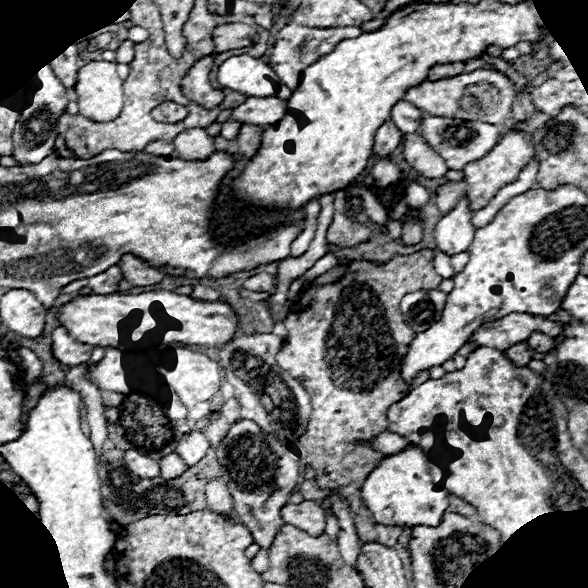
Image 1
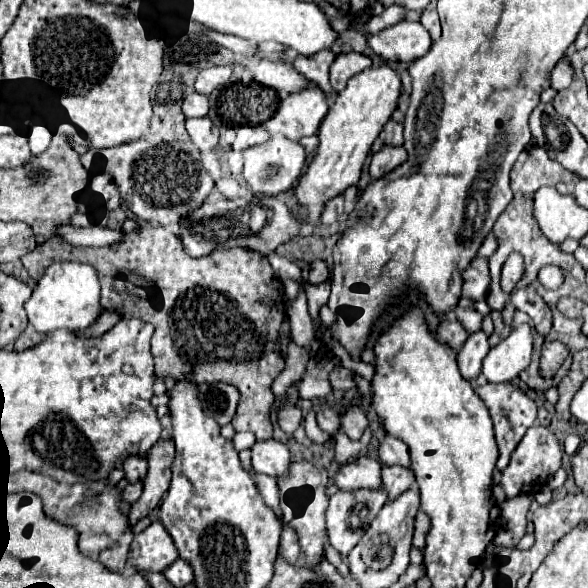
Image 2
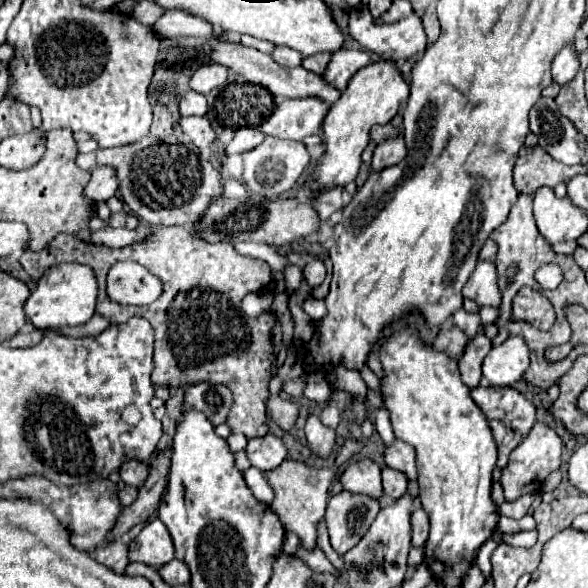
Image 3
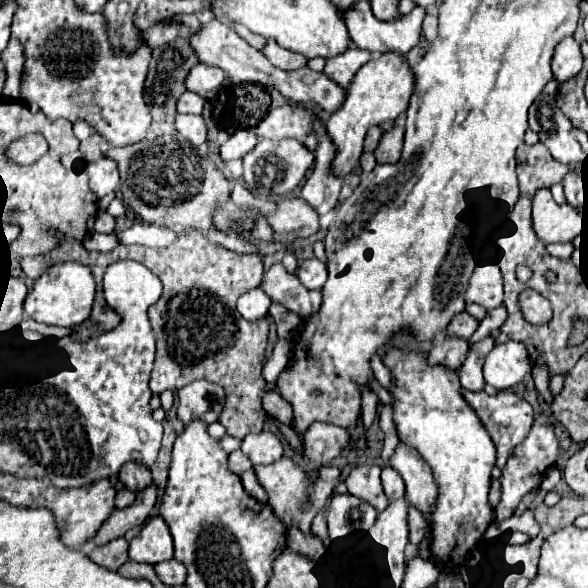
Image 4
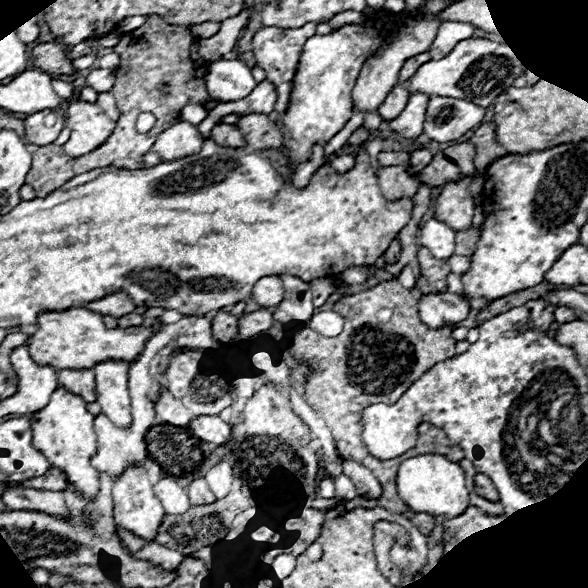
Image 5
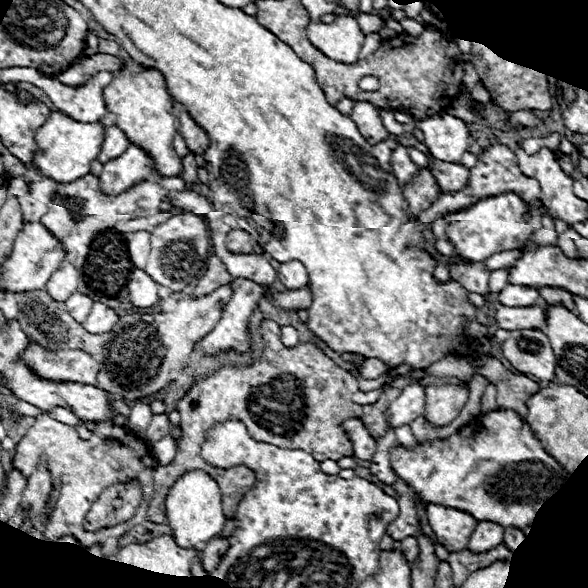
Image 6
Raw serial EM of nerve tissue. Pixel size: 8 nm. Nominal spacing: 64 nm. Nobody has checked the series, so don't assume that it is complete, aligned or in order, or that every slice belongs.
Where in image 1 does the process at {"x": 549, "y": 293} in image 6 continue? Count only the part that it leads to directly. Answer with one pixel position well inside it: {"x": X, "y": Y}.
{"x": 437, "y": 71}

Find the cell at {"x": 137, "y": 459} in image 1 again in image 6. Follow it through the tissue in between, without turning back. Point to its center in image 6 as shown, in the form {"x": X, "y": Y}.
{"x": 62, "y": 285}

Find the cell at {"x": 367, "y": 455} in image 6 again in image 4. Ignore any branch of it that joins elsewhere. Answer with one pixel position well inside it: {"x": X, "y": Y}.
{"x": 204, "y": 400}

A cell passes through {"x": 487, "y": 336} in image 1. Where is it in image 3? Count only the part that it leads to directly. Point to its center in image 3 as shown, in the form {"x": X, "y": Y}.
{"x": 147, "y": 503}

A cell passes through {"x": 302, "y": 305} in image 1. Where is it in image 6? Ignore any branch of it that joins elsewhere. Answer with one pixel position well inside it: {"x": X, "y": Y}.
{"x": 299, "y": 397}

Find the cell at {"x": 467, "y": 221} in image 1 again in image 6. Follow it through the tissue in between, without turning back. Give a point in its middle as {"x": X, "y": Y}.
{"x": 410, "y": 404}

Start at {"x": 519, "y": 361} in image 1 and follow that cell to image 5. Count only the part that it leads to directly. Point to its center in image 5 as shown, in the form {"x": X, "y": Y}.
{"x": 541, "y": 312}

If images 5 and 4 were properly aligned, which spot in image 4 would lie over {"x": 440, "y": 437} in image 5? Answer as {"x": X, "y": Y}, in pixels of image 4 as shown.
{"x": 93, "y": 330}

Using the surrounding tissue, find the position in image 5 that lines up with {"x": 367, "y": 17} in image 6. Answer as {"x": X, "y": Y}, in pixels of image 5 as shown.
{"x": 86, "y": 96}

